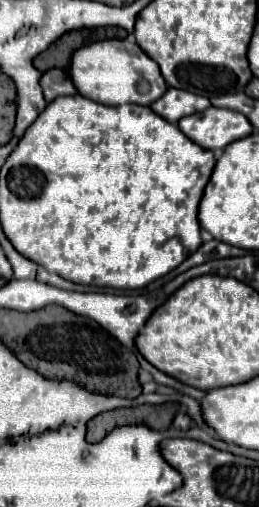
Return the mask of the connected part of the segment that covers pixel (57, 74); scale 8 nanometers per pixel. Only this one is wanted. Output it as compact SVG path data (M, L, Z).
M49 69L47 73L43 73L41 77L41 87L45 93L45 99L51 103L57 97L63 95L77 95L77 89L73 85L73 81L69 79L69 75L61 69Z

